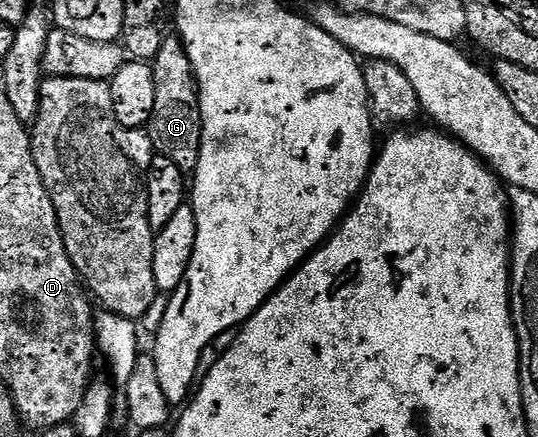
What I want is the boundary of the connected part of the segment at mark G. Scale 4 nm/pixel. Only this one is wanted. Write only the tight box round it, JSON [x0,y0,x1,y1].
[147,36,201,175]

